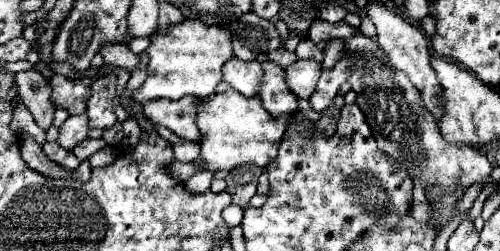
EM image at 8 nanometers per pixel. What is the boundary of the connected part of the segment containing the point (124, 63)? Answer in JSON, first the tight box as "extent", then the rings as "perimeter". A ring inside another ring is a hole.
{"extent":[100,45,140,73],"perimeter":[[[106,45],[104,49],[100,49],[100,55],[104,57],[106,65],[126,69],[128,73],[134,73],[136,69],[140,69],[140,57],[132,53],[126,45]]]}

